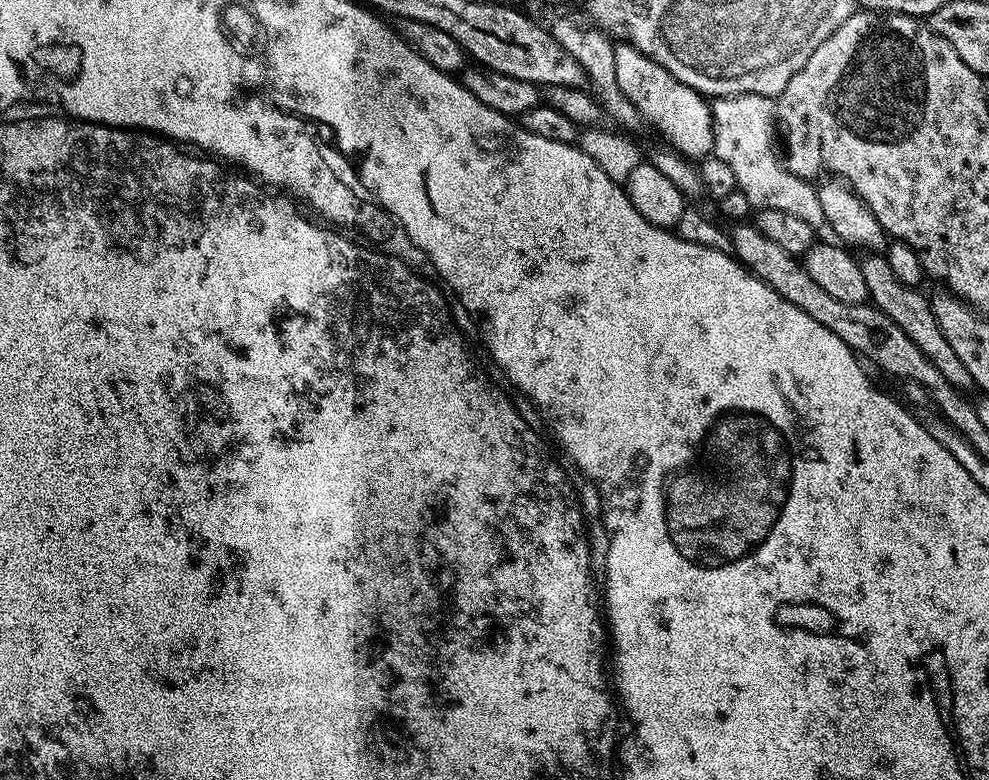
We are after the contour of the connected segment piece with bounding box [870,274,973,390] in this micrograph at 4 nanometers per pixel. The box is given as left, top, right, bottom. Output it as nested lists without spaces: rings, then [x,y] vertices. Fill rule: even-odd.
[[[891,274],[888,277],[888,292],[884,292],[884,288],[880,288],[880,284],[872,284],[870,300],[908,335],[910,342],[914,342],[914,346],[918,346],[918,350],[922,350],[925,358],[940,371],[942,378],[946,378],[953,388],[965,390],[964,388],[973,387],[970,370],[962,364],[962,358],[958,358],[958,354],[954,352],[954,346],[950,344],[946,334],[940,329],[938,318],[932,313],[929,297],[926,298],[922,293],[907,288],[899,278]]]

